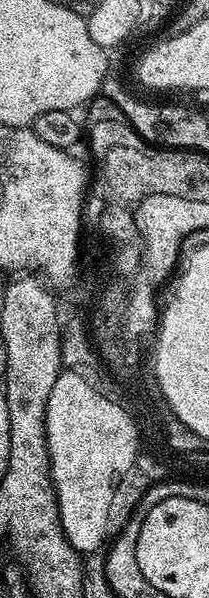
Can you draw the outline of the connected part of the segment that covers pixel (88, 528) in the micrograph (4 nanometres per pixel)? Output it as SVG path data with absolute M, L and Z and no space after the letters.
M63 370L48 394L46 411L46 441L50 455L50 473L54 479L54 493L58 499L58 513L64 534L68 542L79 554L94 554L101 544L107 543L106 534L111 531L108 509L111 507L114 492L114 480L124 478L126 464L133 464L138 456L140 431L134 422L135 417L121 404L109 400L105 391L88 386L83 378L70 371Z

